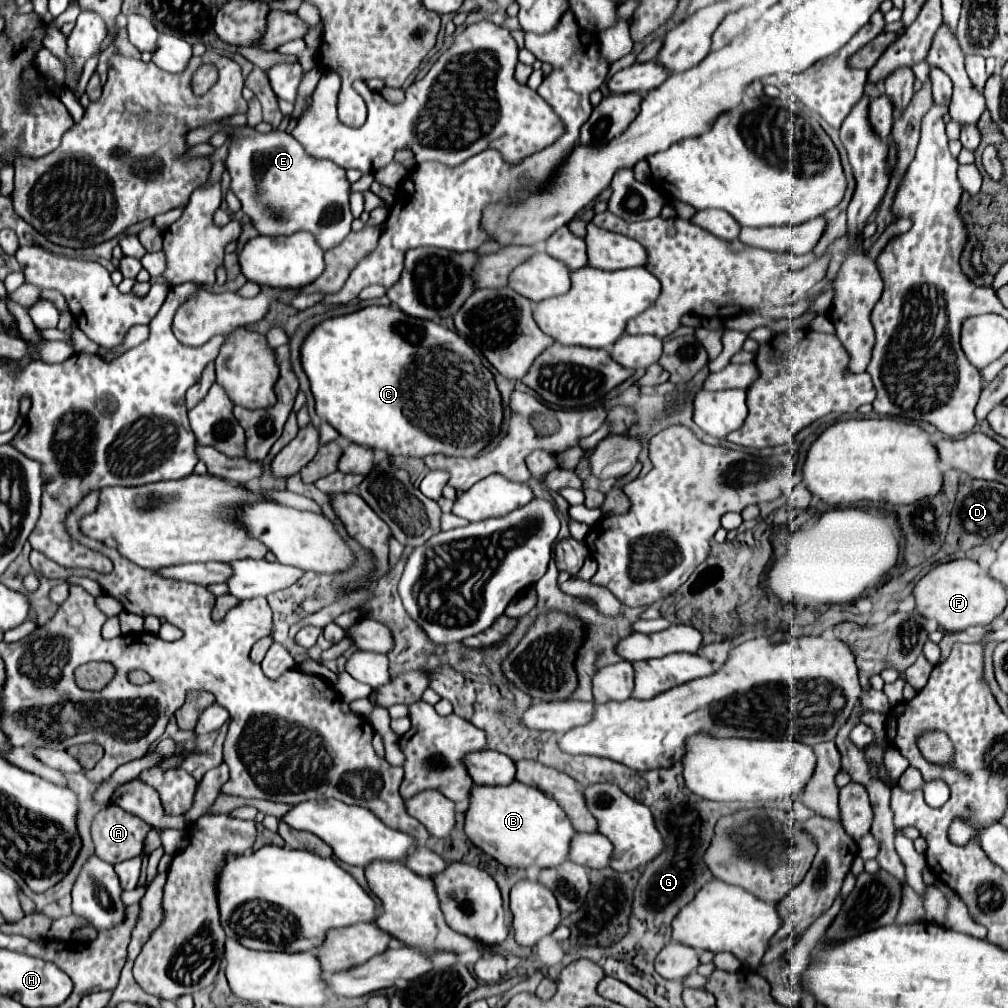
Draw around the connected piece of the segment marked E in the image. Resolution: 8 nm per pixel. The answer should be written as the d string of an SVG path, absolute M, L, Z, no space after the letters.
M227 127L225 131L233 137L225 161L231 175L229 189L241 201L243 213L251 219L259 235L287 237L307 231L323 251L329 251L351 233L355 219L349 209L351 183L343 167L327 159L311 157L301 143L285 131L259 133L253 127Z

